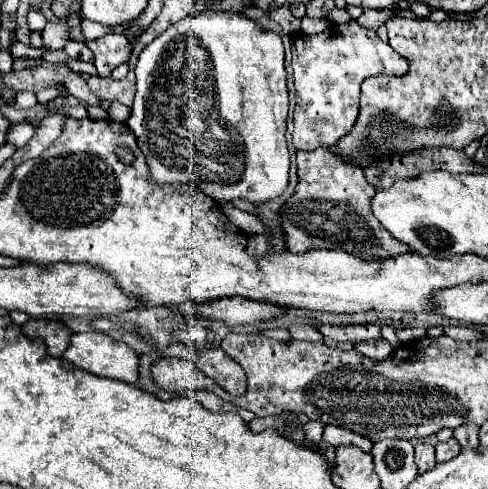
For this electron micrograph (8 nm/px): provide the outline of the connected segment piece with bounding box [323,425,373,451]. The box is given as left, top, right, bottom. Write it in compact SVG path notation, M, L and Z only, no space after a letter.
M327 425L325 427L323 441L329 443L329 445L333 445L333 447L339 447L339 445L355 445L355 447L361 447L363 451L371 451L371 447L373 447L373 443L369 443L361 435L349 431L349 429L337 427L337 425Z

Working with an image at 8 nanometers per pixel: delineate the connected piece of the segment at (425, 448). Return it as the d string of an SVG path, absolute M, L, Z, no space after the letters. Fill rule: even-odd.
M419 443L415 445L415 463L419 467L419 473L427 473L429 469L435 467L435 449L429 443Z

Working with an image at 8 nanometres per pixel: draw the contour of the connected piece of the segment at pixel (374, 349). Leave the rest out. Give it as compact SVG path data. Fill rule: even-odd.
M387 339L359 341L359 343L355 343L355 349L357 349L361 355L371 357L371 359L377 359L377 361L381 361L381 359L389 357L389 353L393 351L393 347L391 347L391 343L389 343Z

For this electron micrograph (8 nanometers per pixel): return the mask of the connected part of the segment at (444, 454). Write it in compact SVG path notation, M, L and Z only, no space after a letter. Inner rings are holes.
M451 437L449 441L445 441L445 443L437 443L435 445L435 449L437 449L437 461L447 461L447 459L453 459L453 457L457 457L459 455L459 451L461 451L461 445L457 443L457 439L455 437Z

